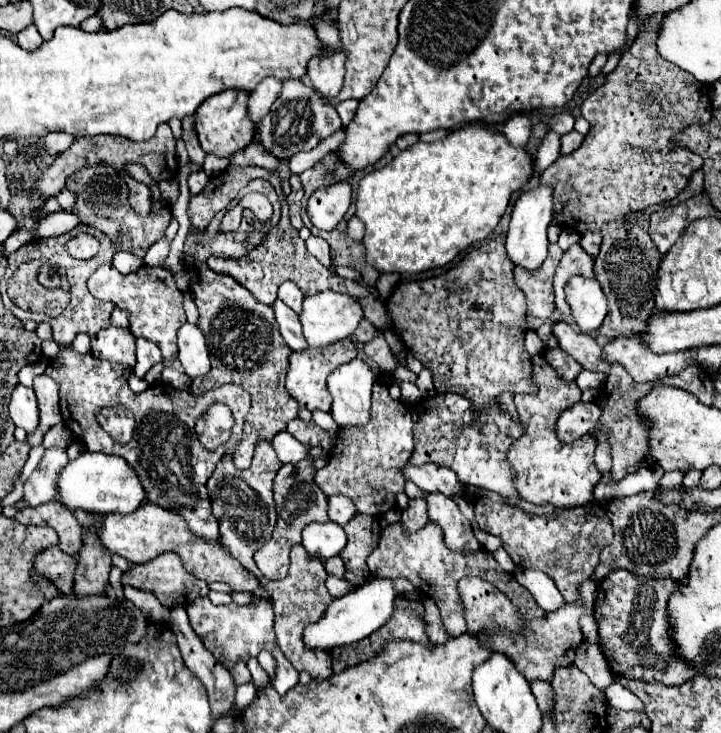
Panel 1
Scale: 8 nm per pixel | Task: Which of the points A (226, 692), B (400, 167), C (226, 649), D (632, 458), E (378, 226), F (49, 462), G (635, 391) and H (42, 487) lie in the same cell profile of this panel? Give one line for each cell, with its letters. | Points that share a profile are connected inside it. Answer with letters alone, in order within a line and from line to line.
A
B E
C
D G
F H

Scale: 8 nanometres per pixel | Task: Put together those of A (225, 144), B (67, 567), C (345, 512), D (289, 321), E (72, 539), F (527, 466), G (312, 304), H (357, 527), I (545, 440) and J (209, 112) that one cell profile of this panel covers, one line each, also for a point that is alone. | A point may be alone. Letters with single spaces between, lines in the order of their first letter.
A J
B
C
D
E
F I
G
H

